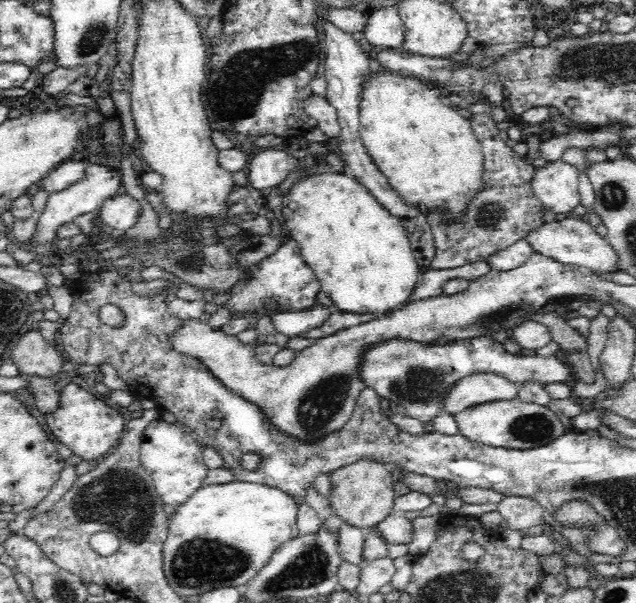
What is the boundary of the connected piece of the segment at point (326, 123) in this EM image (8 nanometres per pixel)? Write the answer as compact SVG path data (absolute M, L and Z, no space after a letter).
M309 93L302 102L302 109L316 122L320 128L334 142L339 134L339 123L336 117L336 110L331 106L325 95Z

